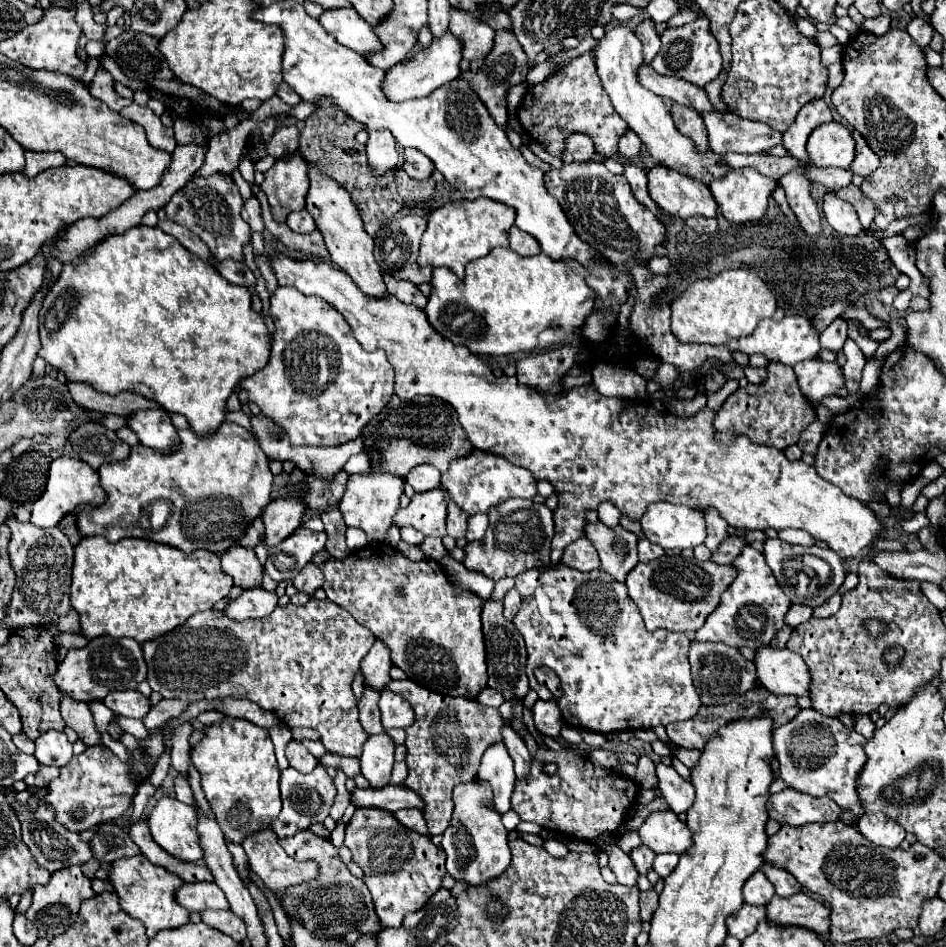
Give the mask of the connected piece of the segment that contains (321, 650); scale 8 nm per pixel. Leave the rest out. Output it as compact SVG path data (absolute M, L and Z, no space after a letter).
M311 599L303 607L291 603L287 603L285 607L277 607L265 619L235 621L231 617L225 617L225 613L217 609L195 613L167 635L143 643L143 655L149 667L147 683L153 691L161 693L163 699L181 699L187 703L225 697L249 699L261 709L273 711L291 729L317 729L329 753L361 757L365 729L359 721L357 697L351 689L351 683L355 671L359 671L361 659L367 655L373 643L375 635L367 627L359 625L345 609L327 599Z

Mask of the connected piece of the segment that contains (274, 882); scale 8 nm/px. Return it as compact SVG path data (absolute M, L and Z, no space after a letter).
M261 833L261 837L249 837L243 845L251 871L265 883L277 899L285 895L289 885L299 885L319 877L319 865L315 861L295 861L285 853L277 833Z

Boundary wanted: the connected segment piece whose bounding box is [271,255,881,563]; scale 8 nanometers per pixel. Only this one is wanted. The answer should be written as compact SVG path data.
M277 255L271 257L271 267L279 279L279 285L297 287L305 295L317 295L331 303L351 325L357 341L365 349L377 347L387 353L389 363L395 367L395 393L401 399L431 395L449 401L455 407L459 421L475 449L501 455L507 461L529 469L537 481L547 479L555 487L559 505L553 511L555 535L551 543L551 563L561 561L561 553L571 541L585 537L587 511L597 509L603 501L613 503L621 515L629 517L631 521L641 521L647 507L655 501L687 505L693 509L715 507L721 517L735 529L803 529L817 541L825 541L843 559L857 557L873 541L873 535L881 531L881 521L865 503L845 495L837 485L821 479L815 467L805 465L801 459L789 461L781 449L757 445L745 435L737 435L729 445L719 443L715 439L717 431L713 427L717 413L709 407L703 407L691 417L679 417L669 413L665 407L659 407L649 397L603 397L595 385L573 387L569 391L557 393L555 401L547 403L545 393L539 393L535 387L521 385L517 377L495 377L479 357L465 349L465 345L453 345L453 341L437 333L433 325L429 325L425 313L415 305L405 305L395 297L367 297L353 283L353 279L347 277L347 273L323 259L315 257L295 261L285 255Z

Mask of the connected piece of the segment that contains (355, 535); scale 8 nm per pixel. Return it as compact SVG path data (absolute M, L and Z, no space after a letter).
M347 529L347 547L351 551L357 551L357 549L363 549L367 545L367 535L361 531L361 529Z

